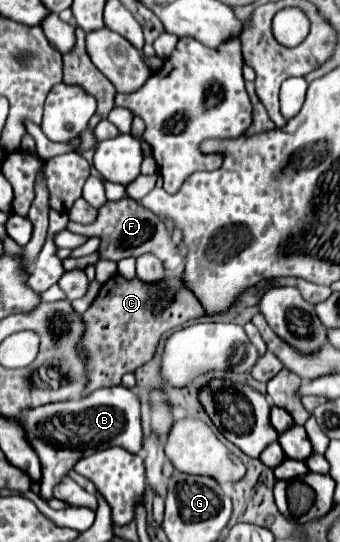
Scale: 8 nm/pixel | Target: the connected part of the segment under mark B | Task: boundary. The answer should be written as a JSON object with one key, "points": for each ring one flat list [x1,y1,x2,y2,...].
{"points":[[124,386,96,390,78,400,52,402,38,408,24,408,16,418,26,432,26,438,42,464,40,496,44,502,52,498,54,486,74,468,80,458,90,456,108,446,122,446,136,454,142,448,140,402,134,392]]}

